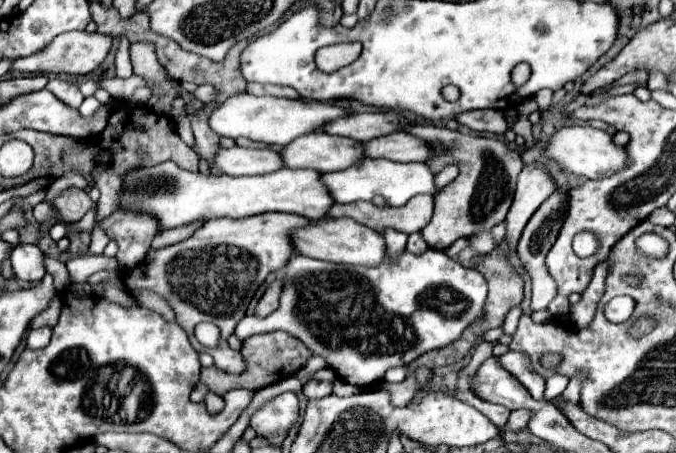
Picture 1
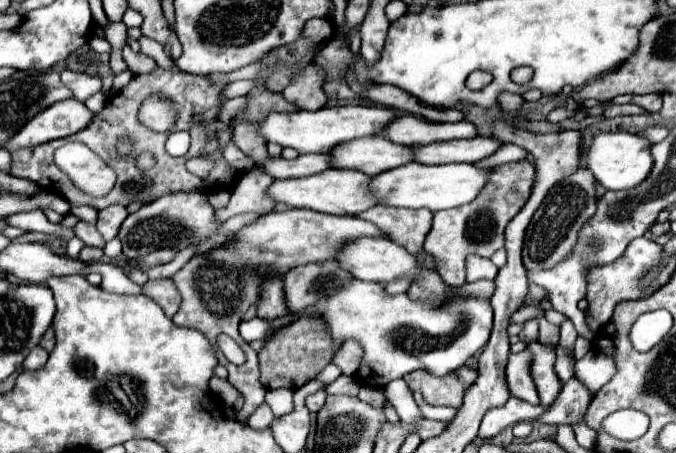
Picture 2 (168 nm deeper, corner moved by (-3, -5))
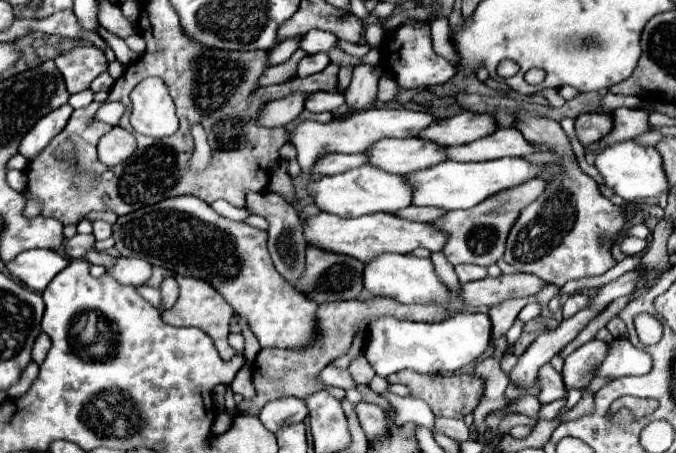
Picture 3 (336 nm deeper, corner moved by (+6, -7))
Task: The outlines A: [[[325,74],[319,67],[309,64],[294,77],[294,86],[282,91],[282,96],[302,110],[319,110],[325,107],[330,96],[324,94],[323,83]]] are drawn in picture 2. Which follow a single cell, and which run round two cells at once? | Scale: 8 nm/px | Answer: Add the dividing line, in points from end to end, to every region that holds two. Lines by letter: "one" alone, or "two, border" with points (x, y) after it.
A: one

